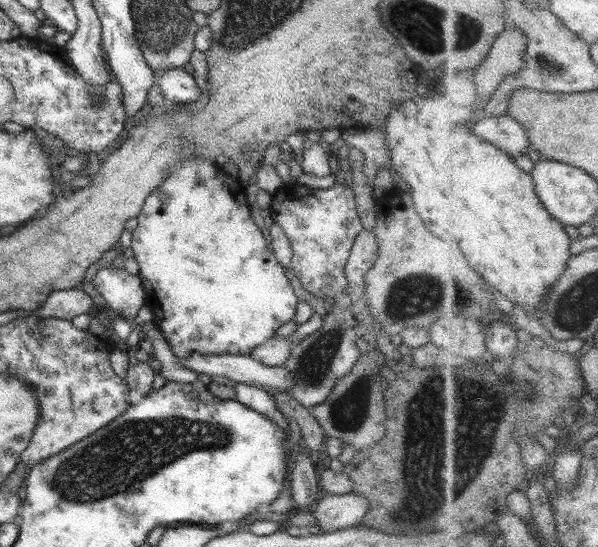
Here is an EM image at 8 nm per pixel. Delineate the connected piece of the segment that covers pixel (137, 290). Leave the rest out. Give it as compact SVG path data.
M99 267L90 281L109 310L130 321L144 305L145 292L138 275L130 275L124 269Z

